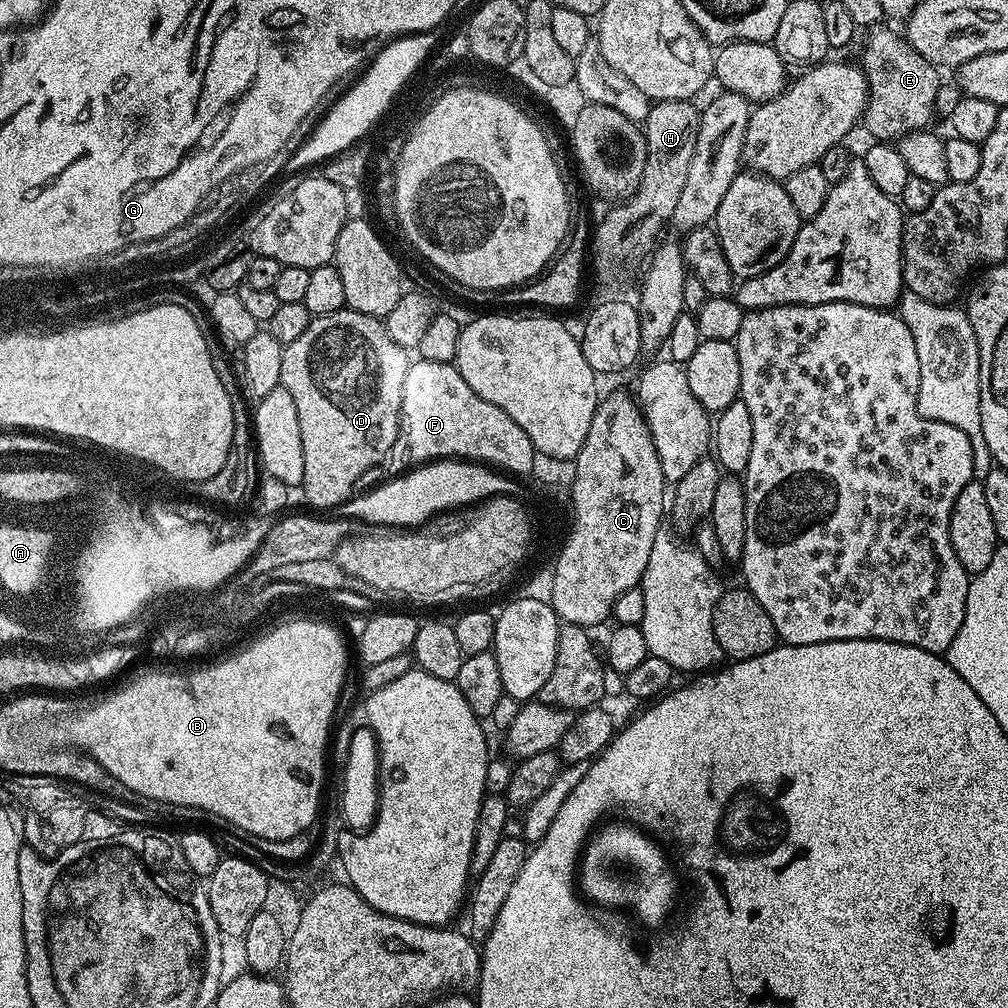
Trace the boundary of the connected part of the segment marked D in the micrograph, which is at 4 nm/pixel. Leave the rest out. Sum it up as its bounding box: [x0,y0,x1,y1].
[281,310,409,510]

